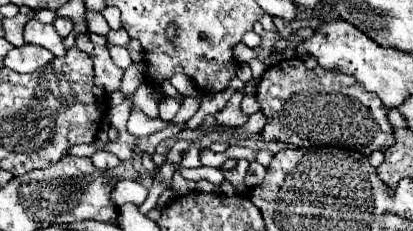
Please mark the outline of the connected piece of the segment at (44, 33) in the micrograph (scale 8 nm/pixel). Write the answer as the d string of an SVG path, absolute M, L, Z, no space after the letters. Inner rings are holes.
M28 21L26 27L24 27L24 39L26 39L26 43L46 47L56 57L66 55L66 49L62 47L62 39L52 25L42 25L42 23L36 23L36 21Z

